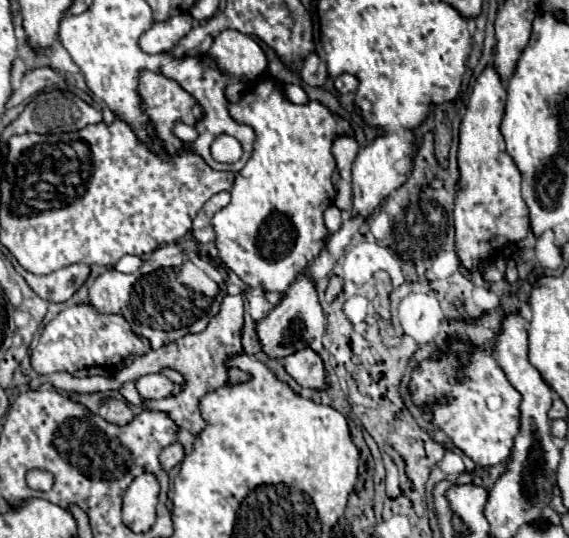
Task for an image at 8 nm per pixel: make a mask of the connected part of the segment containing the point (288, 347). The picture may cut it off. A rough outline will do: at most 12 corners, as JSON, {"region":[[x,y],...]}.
{"region":[[305,269],[255,333],[269,359],[321,351],[327,317]]}

